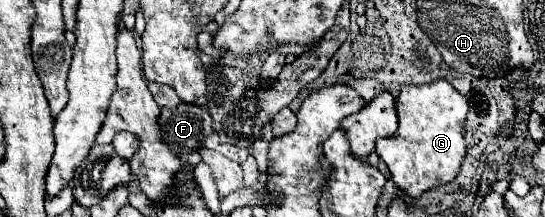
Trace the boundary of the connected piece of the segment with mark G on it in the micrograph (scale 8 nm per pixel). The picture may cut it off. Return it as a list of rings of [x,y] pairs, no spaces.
[[[445,79],[427,83],[427,85],[403,85],[397,97],[397,115],[399,115],[399,129],[395,135],[377,141],[377,155],[385,161],[387,169],[391,171],[393,183],[407,193],[409,197],[419,197],[421,193],[447,185],[457,177],[459,165],[465,157],[465,137],[463,125],[467,119],[467,99]]]

